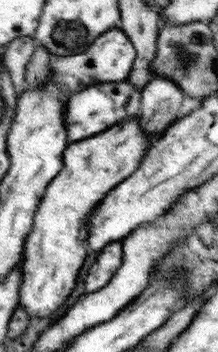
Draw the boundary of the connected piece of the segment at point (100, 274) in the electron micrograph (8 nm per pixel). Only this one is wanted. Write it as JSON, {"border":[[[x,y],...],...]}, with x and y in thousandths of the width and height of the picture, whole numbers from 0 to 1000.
{"border":[[[509,685],[445,724],[436,750],[417,753],[390,795],[390,830],[427,832],[500,804],[537,764],[560,753],[560,690]]]}

